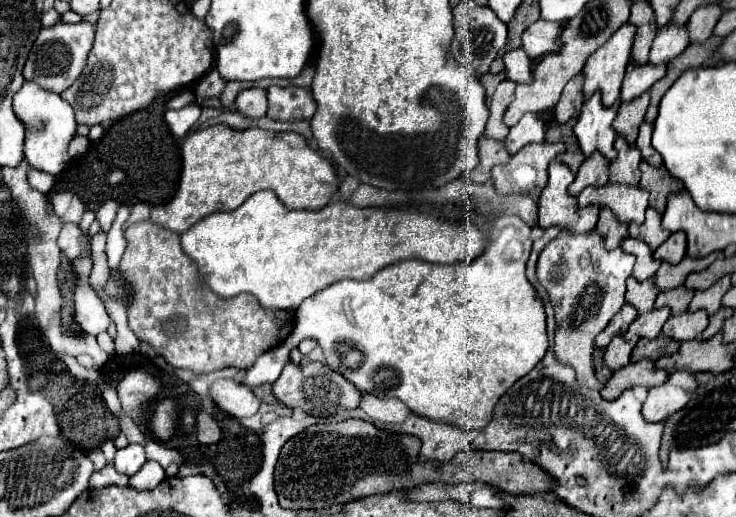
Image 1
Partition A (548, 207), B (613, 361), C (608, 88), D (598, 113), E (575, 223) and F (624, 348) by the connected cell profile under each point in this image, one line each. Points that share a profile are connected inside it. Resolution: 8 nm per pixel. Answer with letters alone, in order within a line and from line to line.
A E
B F
C
D

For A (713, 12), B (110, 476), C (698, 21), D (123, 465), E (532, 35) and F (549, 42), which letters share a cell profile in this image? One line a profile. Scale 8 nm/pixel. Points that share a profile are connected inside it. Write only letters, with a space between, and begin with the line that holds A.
A C
B
D
E F

